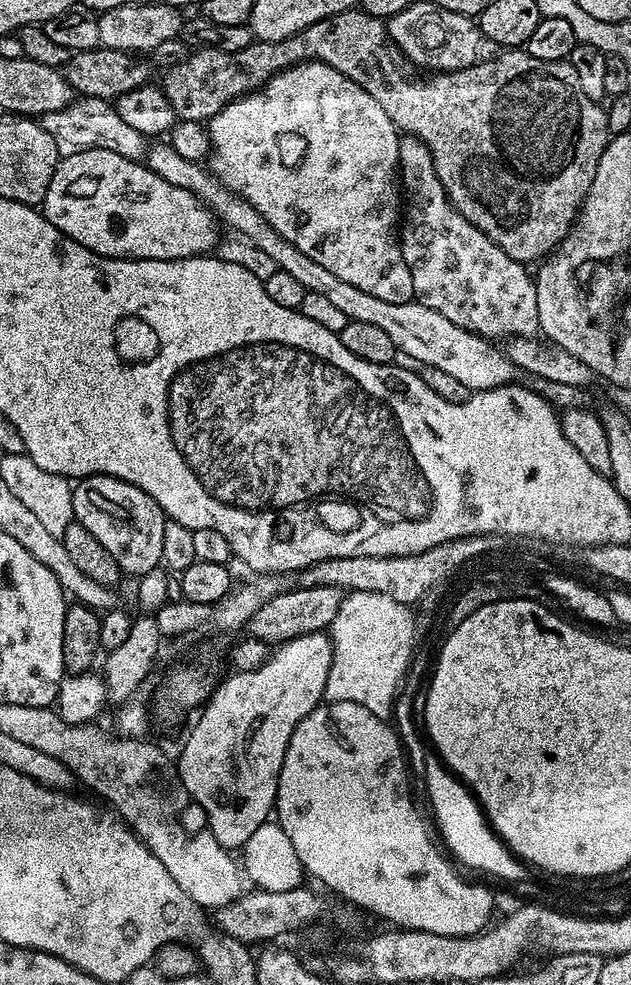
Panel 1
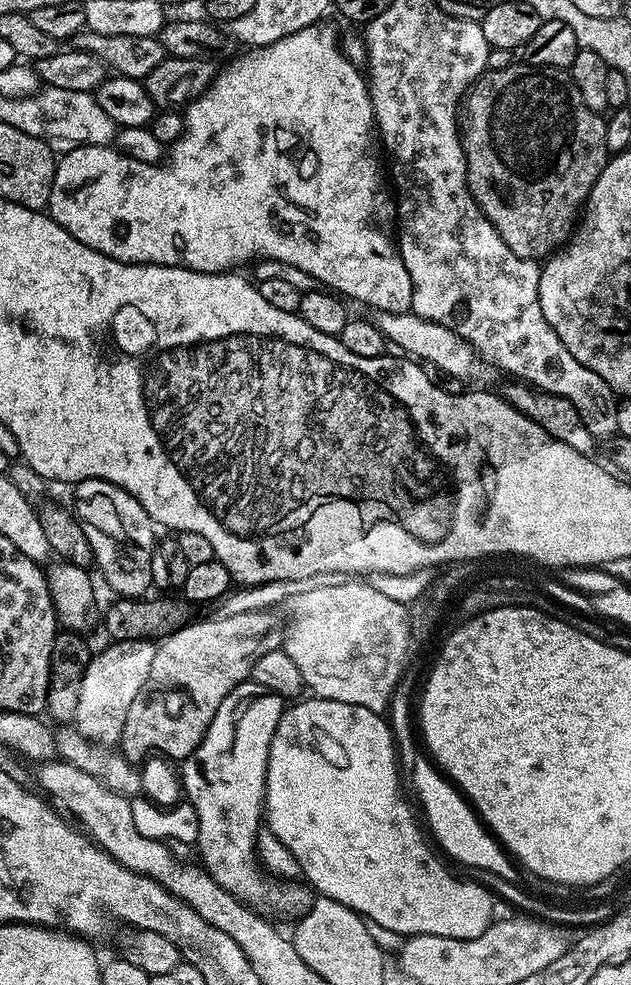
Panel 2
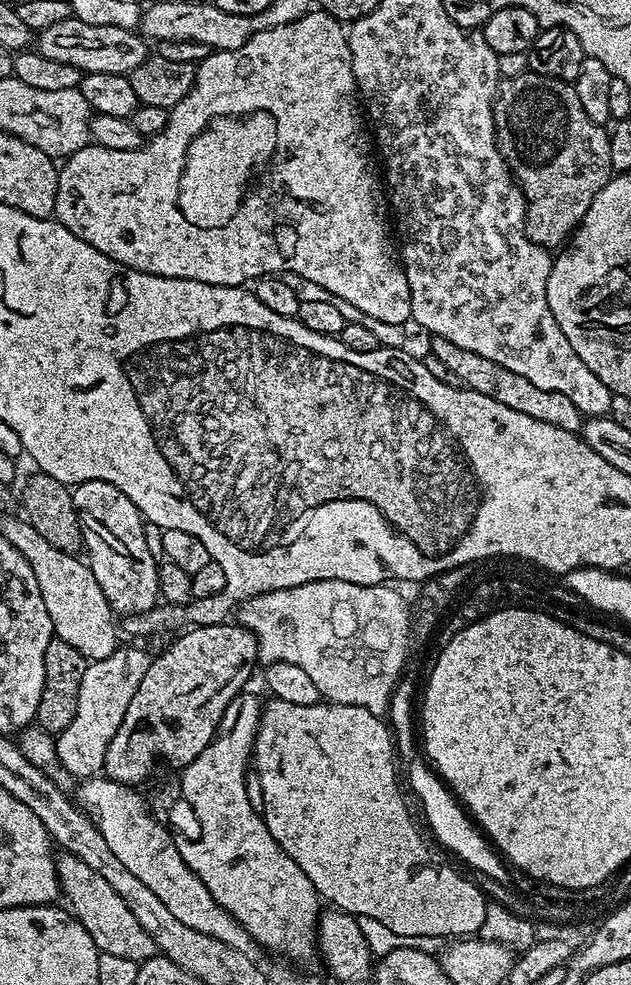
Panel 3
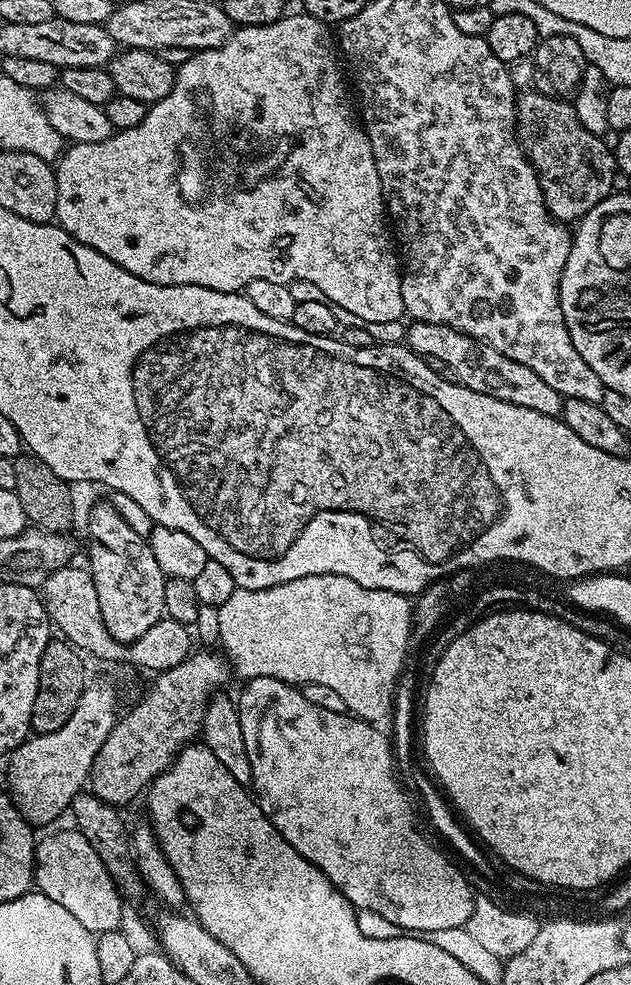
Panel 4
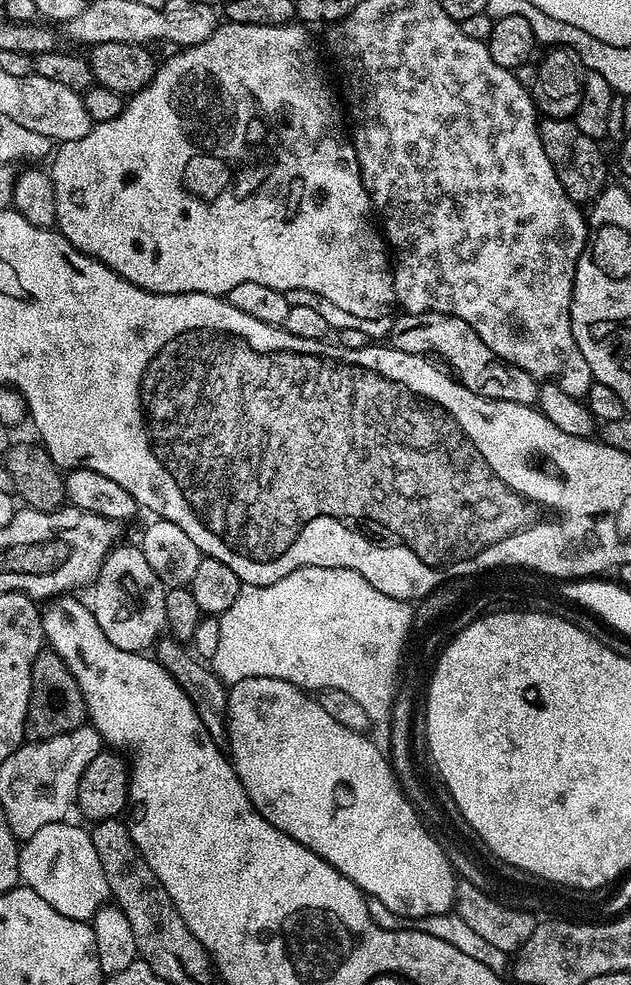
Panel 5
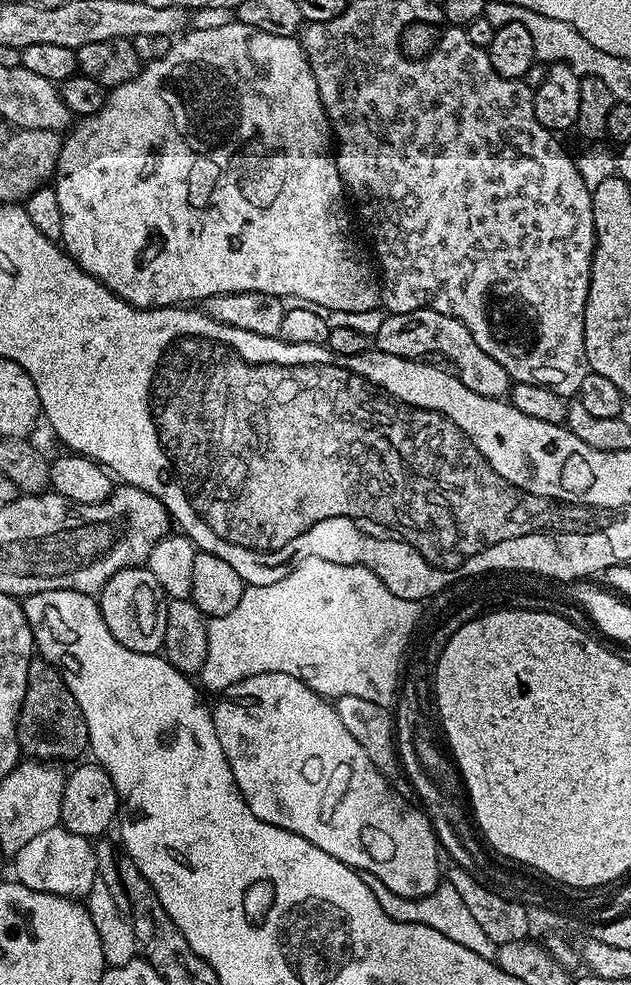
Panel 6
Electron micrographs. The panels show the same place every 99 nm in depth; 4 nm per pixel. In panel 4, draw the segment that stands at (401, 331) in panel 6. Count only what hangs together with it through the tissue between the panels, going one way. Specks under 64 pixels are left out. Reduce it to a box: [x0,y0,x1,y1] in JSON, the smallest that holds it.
[407,320,565,417]

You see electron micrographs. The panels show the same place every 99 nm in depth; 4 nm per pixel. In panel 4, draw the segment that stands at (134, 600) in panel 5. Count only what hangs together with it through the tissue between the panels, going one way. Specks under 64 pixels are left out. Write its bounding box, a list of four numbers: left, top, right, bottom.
[88,502,166,645]

